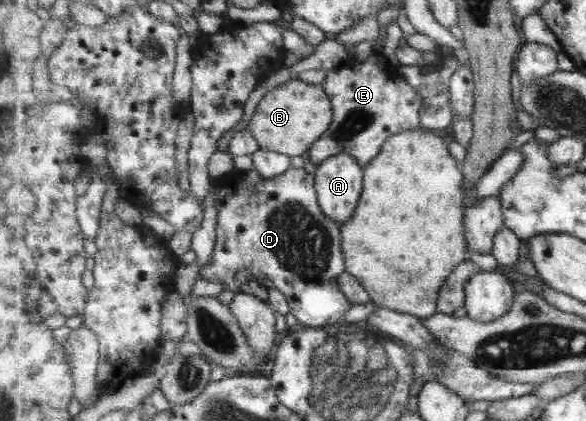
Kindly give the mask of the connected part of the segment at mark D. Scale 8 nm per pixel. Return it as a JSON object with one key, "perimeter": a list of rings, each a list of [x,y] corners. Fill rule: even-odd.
{"perimeter":[[[290,167],[284,175],[267,179],[255,169],[238,170],[215,179],[215,187],[210,192],[217,193],[215,200],[219,207],[217,242],[213,258],[200,270],[203,279],[220,283],[235,294],[248,292],[260,299],[269,298],[270,288],[279,289],[286,294],[299,327],[320,328],[342,321],[352,303],[341,290],[337,278],[346,272],[340,226],[321,208],[315,174],[303,168]]]}

